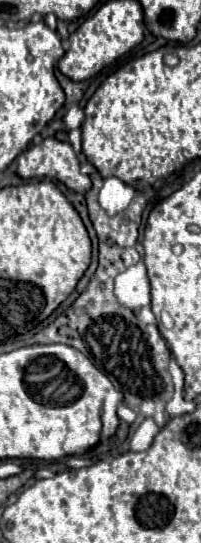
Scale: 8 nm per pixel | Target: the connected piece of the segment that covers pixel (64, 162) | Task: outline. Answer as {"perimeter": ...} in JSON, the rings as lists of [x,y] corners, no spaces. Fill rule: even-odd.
{"perimeter":[[[47,137],[41,145],[23,151],[17,157],[17,175],[21,179],[61,181],[75,193],[91,189],[91,179],[79,173],[79,161],[73,147],[55,137]]]}

